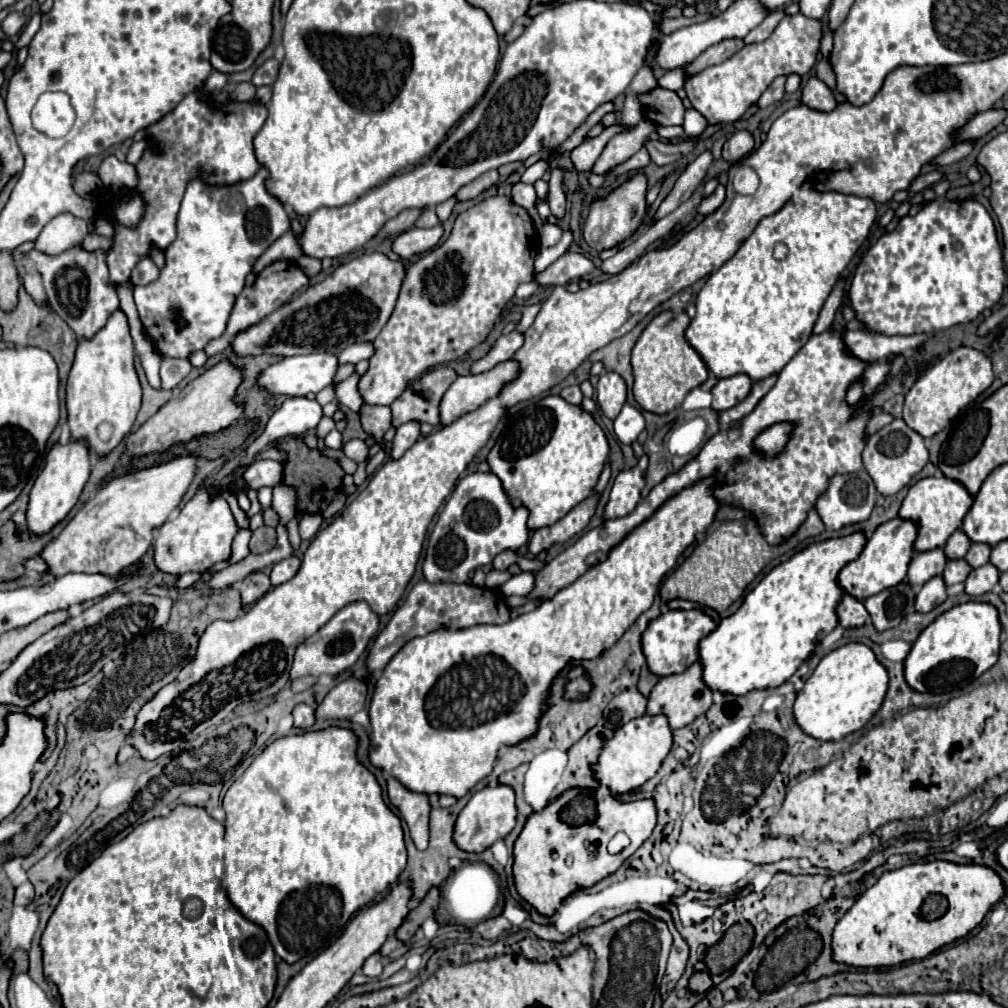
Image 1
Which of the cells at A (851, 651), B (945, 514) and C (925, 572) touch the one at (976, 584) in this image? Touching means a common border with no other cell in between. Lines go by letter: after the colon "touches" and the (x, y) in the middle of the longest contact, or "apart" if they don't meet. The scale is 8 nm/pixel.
A: apart
B: apart
C: apart

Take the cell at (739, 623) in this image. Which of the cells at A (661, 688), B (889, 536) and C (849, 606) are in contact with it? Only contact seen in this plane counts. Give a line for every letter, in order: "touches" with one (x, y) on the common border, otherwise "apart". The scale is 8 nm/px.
A: touches (704, 679)
B: touches (848, 563)
C: touches (837, 607)

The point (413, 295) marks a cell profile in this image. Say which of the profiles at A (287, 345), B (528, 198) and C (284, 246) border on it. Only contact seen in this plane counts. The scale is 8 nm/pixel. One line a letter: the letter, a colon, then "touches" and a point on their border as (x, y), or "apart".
A: touches (394, 306)
B: touches (526, 209)
C: apart

